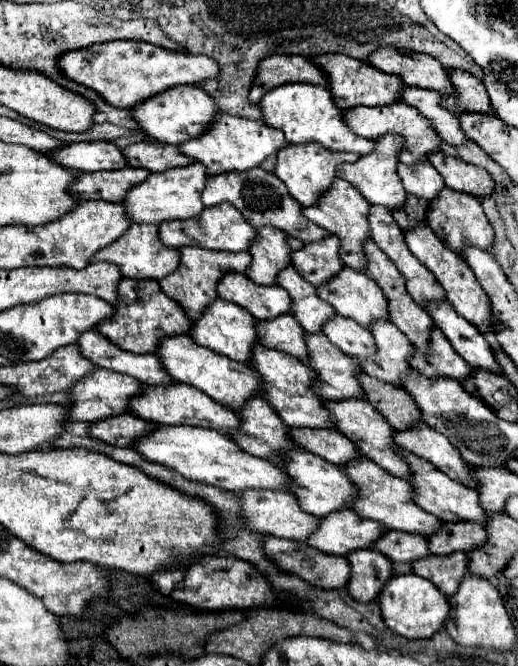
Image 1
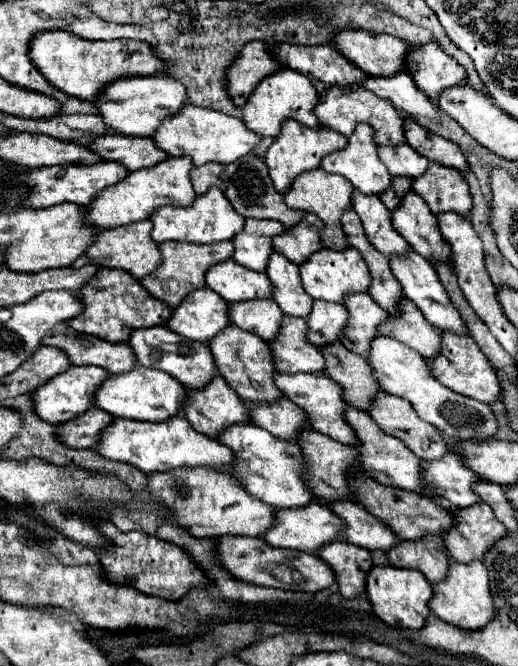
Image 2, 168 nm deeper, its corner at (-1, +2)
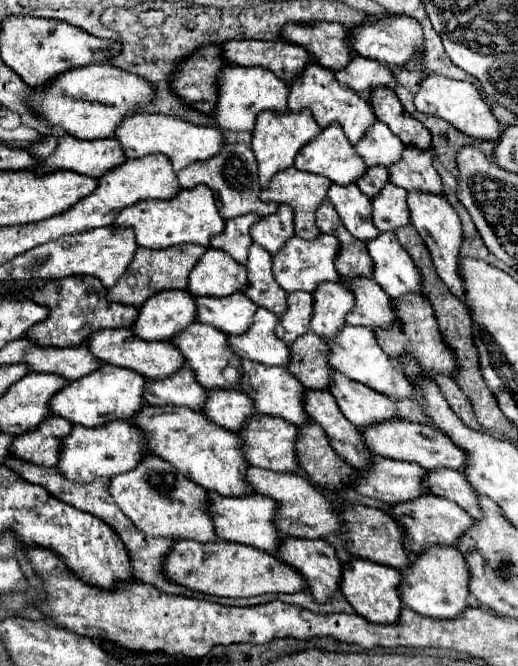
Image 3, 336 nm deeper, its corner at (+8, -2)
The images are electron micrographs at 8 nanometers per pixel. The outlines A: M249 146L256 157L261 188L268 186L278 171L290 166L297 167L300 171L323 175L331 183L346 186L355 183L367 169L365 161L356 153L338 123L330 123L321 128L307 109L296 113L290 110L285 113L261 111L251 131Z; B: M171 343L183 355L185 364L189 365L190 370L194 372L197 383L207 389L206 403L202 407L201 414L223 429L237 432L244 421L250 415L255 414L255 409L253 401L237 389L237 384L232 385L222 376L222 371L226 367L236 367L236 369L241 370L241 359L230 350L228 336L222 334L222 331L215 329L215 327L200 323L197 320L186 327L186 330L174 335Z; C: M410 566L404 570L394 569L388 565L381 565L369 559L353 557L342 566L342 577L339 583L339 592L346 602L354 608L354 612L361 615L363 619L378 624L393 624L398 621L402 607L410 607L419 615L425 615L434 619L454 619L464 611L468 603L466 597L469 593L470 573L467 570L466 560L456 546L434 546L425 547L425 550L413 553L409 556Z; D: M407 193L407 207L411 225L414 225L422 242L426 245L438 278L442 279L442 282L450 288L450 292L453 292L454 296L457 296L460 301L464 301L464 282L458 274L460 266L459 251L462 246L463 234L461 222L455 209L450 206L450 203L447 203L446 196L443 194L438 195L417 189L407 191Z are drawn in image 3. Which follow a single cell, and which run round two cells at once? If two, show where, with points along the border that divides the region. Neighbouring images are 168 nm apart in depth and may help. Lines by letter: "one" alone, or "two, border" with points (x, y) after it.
A: two, border (322, 128), (320, 132), (297, 152), (293, 158), (293, 165)
B: two, border (236, 388), (210, 387), (207, 389)
C: two, border (401, 570), (397, 593), (403, 605)
D: one

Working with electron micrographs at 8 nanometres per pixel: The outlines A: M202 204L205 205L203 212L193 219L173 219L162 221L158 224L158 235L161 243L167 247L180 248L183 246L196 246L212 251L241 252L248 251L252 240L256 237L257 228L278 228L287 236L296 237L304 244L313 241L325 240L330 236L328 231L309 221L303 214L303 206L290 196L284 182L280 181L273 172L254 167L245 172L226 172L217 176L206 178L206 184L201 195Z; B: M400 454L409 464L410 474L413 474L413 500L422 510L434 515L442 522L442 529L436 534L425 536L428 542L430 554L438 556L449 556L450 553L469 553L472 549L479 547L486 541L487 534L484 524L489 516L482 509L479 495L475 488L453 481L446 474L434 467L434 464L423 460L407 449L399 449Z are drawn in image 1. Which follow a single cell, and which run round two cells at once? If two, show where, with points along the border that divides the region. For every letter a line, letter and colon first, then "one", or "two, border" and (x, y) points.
A: two, border (205, 207), (211, 207), (221, 201), (228, 201), (256, 228)
B: two, border (442, 522), (476, 520), (483, 525)

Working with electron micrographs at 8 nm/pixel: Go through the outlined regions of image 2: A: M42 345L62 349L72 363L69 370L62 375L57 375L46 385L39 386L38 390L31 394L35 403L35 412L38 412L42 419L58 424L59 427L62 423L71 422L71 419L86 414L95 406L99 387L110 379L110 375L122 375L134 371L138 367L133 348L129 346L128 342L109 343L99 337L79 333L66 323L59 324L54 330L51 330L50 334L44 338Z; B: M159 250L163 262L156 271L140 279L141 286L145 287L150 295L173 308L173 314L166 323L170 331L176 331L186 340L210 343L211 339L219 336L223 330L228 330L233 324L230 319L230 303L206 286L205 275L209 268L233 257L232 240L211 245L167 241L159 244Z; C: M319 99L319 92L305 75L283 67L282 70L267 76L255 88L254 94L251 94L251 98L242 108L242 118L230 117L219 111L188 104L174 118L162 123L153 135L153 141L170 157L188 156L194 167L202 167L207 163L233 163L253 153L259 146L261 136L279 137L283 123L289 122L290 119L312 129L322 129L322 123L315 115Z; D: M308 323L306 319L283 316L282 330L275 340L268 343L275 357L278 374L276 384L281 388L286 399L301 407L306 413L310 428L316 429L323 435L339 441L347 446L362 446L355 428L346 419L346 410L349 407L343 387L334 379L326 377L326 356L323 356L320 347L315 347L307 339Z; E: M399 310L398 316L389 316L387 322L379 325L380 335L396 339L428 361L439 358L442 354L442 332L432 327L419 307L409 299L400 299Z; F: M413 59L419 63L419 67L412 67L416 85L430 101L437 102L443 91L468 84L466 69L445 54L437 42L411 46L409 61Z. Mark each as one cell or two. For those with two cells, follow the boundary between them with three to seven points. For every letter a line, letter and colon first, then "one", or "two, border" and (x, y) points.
A: two, border (72, 366), (87, 364), (103, 366), (110, 374)
B: two, border (206, 286), (193, 290), (173, 309)
C: two, border (242, 117), (244, 123), (251, 130), (262, 135)
D: two, border (278, 373), (302, 373), (325, 375)
E: one
F: one

